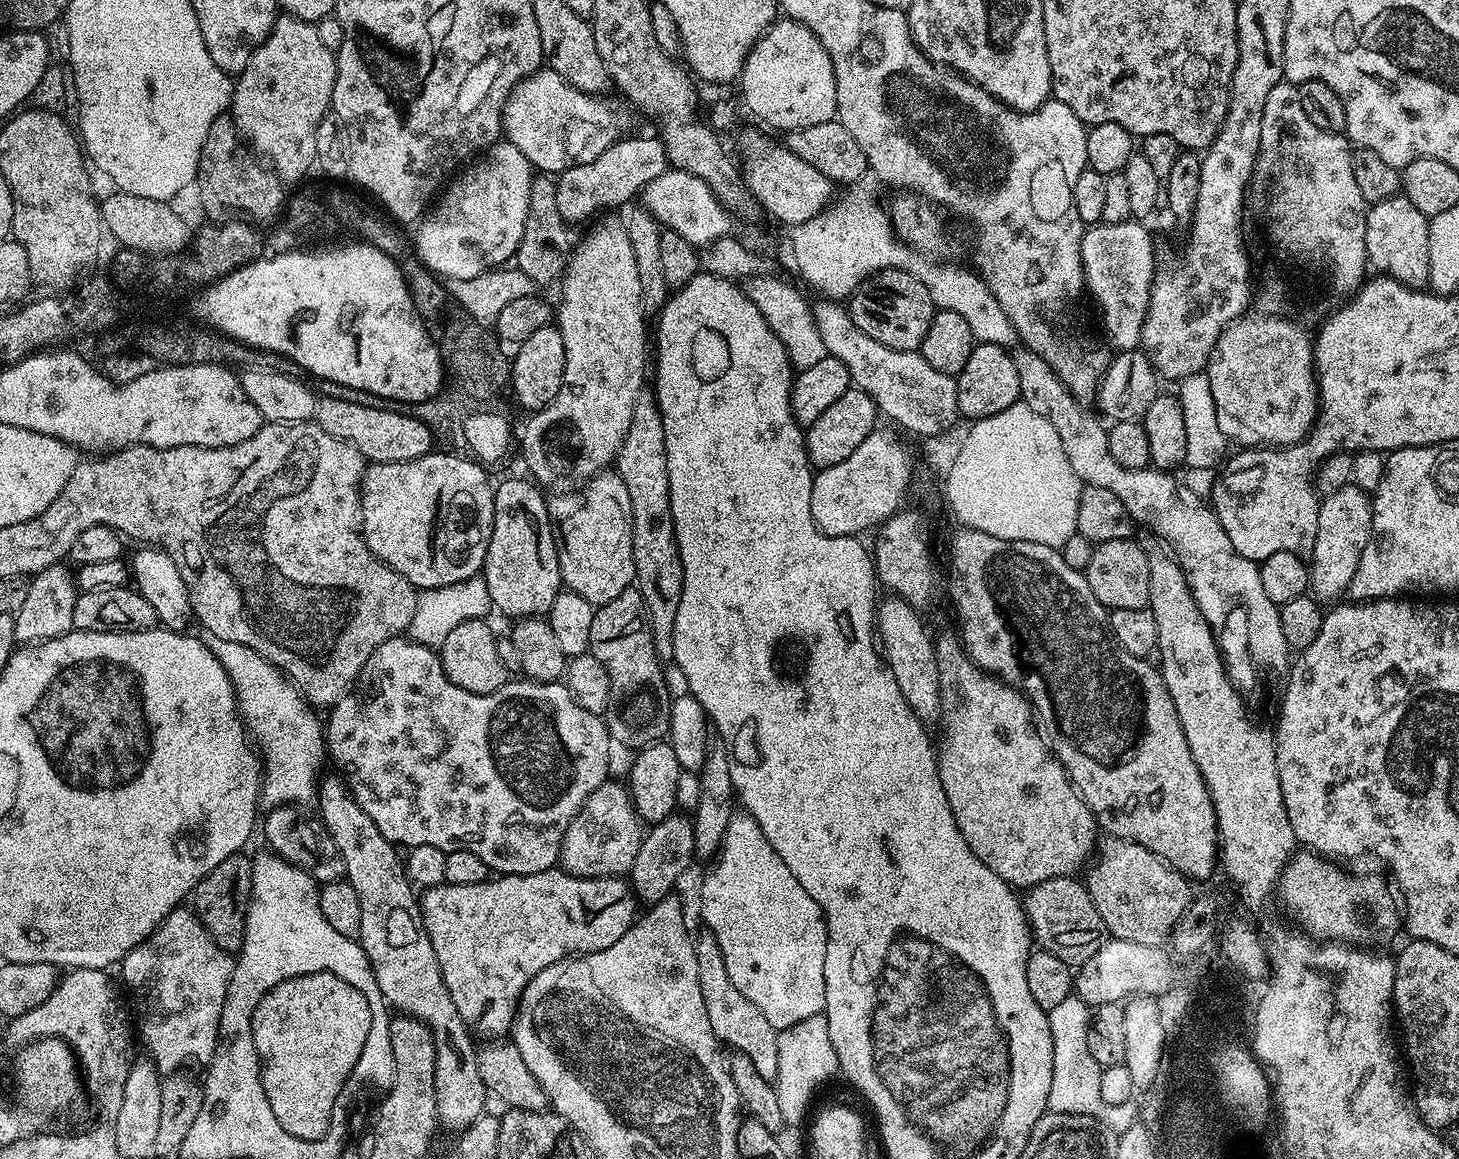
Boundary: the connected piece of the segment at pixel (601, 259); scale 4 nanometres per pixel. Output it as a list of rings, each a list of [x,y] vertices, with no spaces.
[[[608,214],[605,220],[594,225],[588,233],[571,249],[567,258],[564,275],[559,281],[560,288],[560,308],[558,304],[558,327],[562,334],[562,346],[566,346],[566,366],[564,367],[564,381],[558,390],[558,394],[547,404],[546,407],[533,411],[528,420],[528,425],[524,428],[524,437],[519,437],[518,444],[524,447],[524,460],[528,463],[531,479],[537,485],[556,484],[559,480],[580,480],[587,482],[593,476],[605,471],[615,461],[616,453],[624,444],[626,434],[630,430],[630,418],[632,417],[632,407],[636,405],[637,396],[641,395],[644,384],[644,355],[650,352],[650,328],[644,325],[646,313],[644,311],[644,299],[642,298],[642,282],[638,279],[638,265],[634,263],[634,249],[630,247],[630,238],[626,238],[626,230],[622,222],[615,215]]]

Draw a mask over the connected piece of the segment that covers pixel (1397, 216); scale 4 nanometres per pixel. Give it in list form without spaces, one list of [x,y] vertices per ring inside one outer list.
[[[1397,194],[1386,198],[1382,202],[1371,205],[1368,208],[1366,218],[1366,254],[1368,263],[1377,273],[1389,276],[1391,280],[1396,280],[1403,284],[1405,288],[1413,290],[1424,290],[1429,287],[1430,278],[1430,234],[1428,233],[1429,217],[1414,206],[1403,194]]]

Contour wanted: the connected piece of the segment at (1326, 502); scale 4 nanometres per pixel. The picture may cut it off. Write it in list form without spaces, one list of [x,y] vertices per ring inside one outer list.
[[[1352,482],[1343,484],[1337,492],[1329,492],[1320,500],[1316,537],[1310,553],[1310,560],[1313,560],[1310,564],[1310,592],[1315,599],[1336,602],[1347,593],[1358,570],[1358,562],[1374,535],[1373,519],[1374,504],[1369,493]]]

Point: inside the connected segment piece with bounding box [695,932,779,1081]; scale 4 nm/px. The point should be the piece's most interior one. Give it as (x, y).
(735, 1020)

